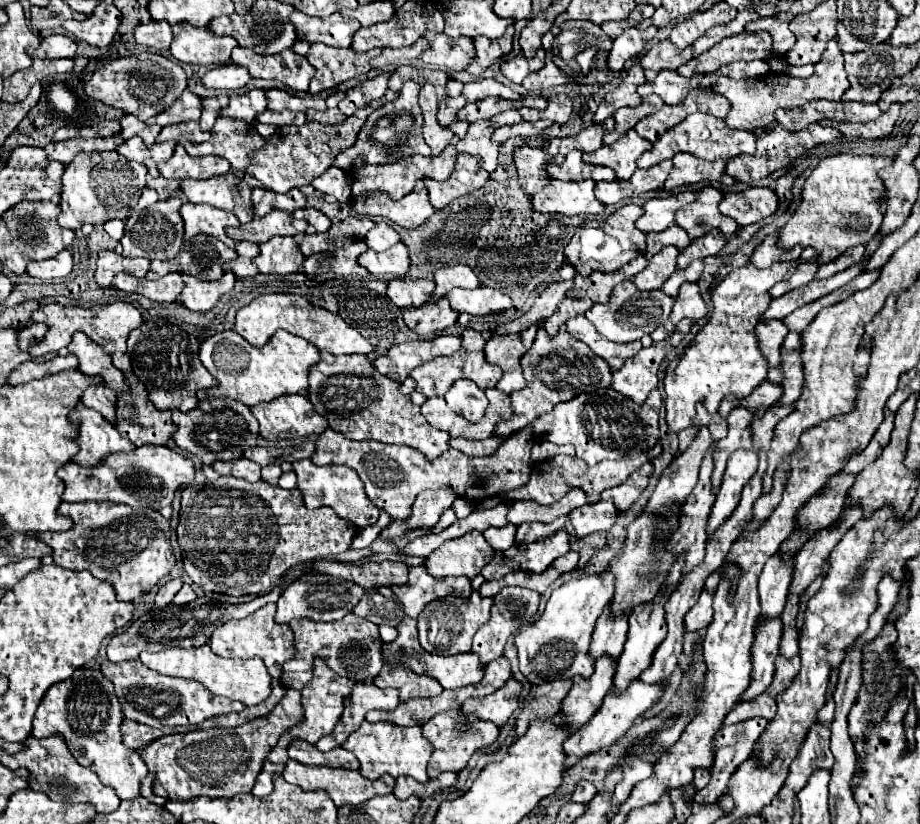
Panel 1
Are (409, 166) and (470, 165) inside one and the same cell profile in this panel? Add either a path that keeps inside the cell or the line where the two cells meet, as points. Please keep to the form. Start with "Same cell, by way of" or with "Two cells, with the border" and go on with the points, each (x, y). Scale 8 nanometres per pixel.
Two cells, with the border (423, 180), (425, 178), (430, 178), (437, 179), (438, 181), (445, 181), (454, 172), (457, 154), (459, 152)

